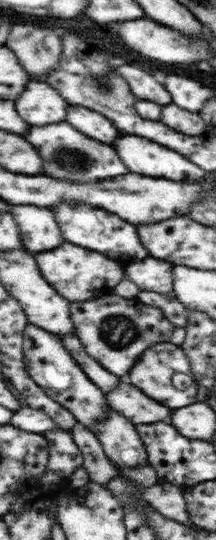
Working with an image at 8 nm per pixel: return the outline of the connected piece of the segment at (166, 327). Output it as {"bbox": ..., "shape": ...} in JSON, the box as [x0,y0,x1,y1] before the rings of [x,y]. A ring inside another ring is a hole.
{"bbox":[71,294,175,376],"shape":[[[112,294],[85,302],[71,302],[71,313],[74,317],[75,336],[84,346],[85,352],[116,376],[128,374],[148,348],[157,343],[169,342],[175,330],[162,310],[143,304],[136,297],[126,299]]]}

